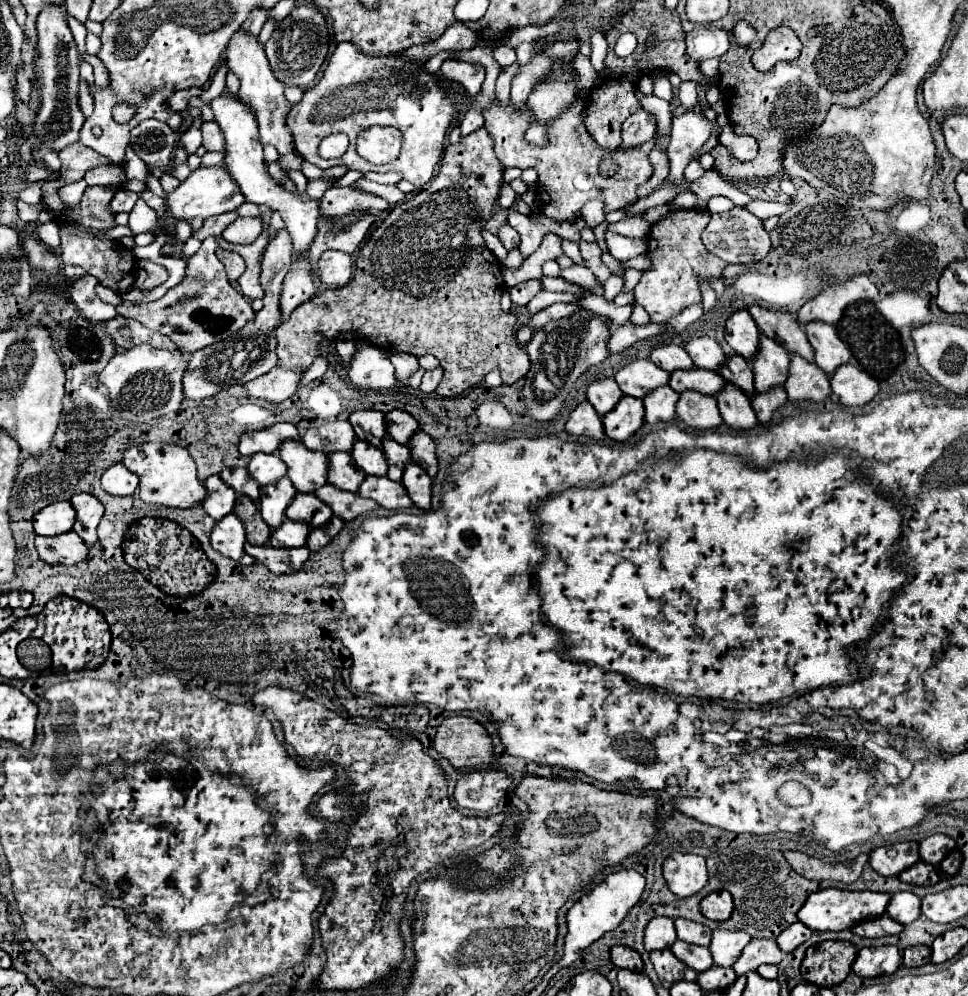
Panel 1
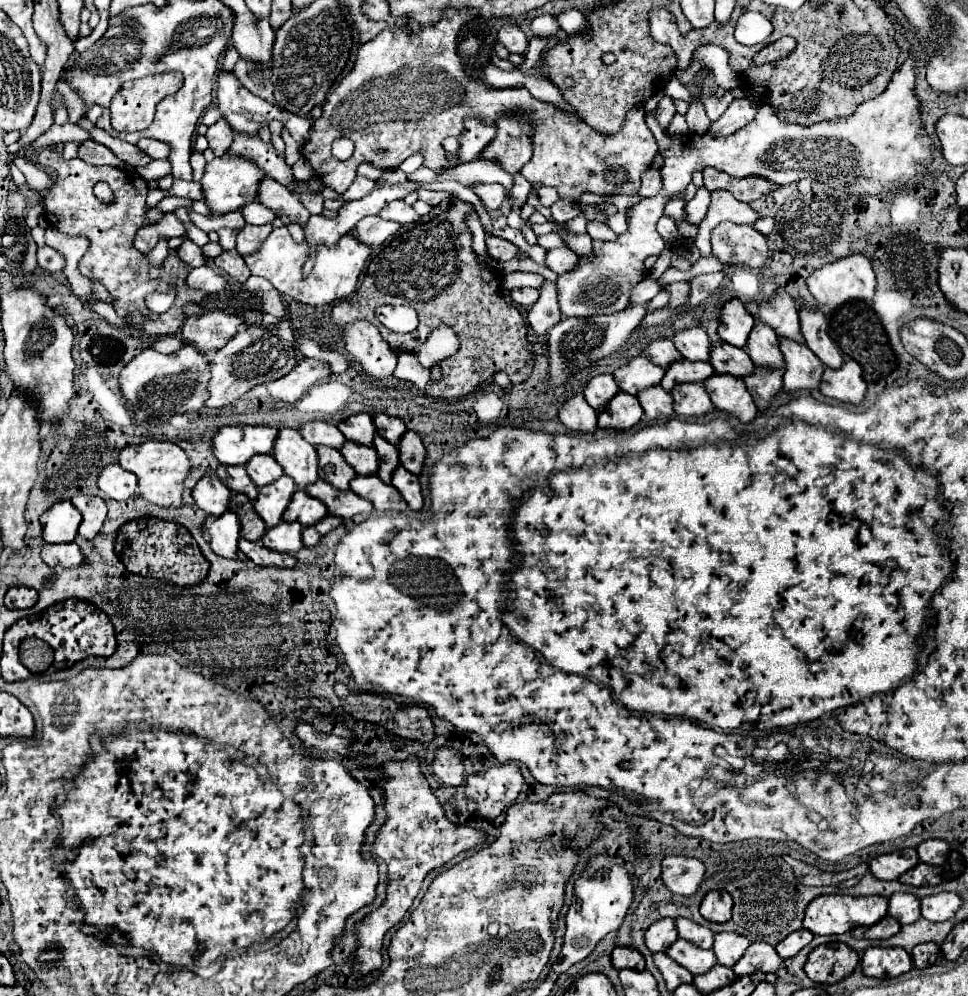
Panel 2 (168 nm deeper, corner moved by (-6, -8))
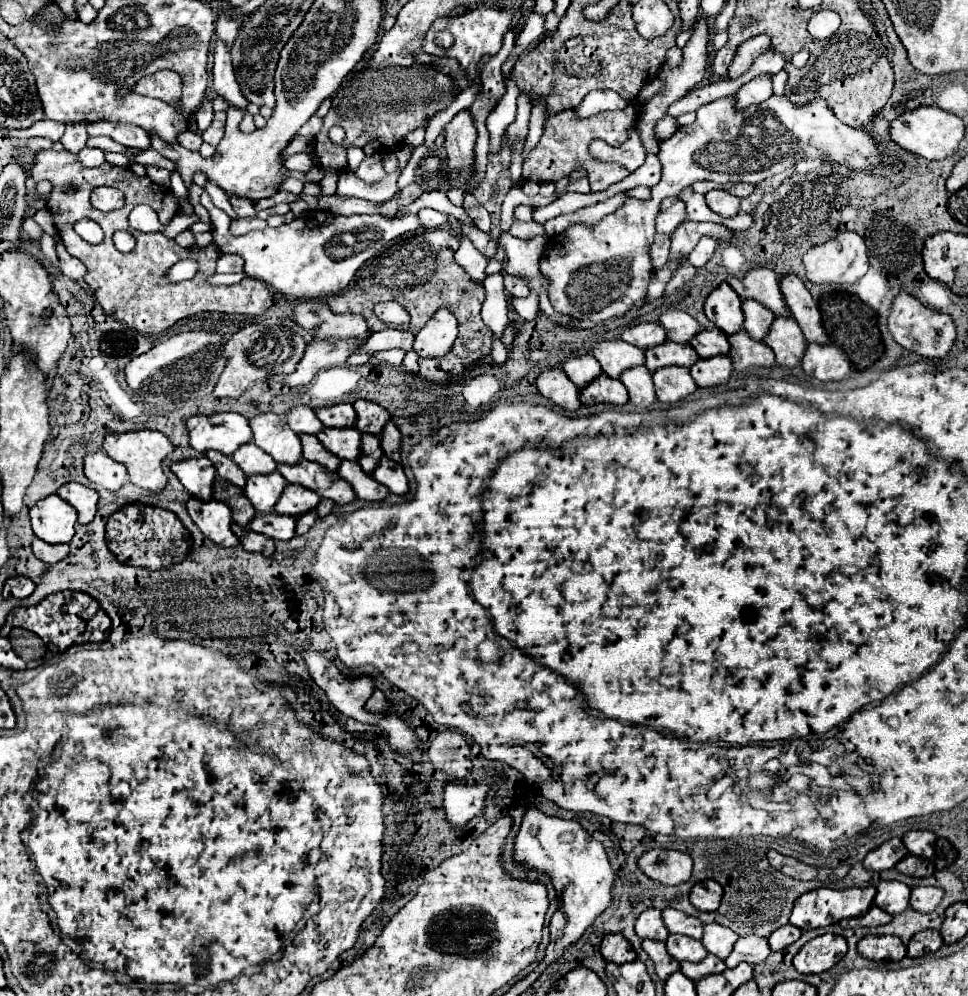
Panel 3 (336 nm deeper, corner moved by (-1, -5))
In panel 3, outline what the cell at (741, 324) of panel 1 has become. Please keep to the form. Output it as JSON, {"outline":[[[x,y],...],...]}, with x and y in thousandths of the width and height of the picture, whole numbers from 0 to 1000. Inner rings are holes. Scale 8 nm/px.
{"outline":[[[750,283],[733,293],[727,305],[727,315],[742,331],[746,331],[752,337],[762,333],[769,325],[767,301]]]}

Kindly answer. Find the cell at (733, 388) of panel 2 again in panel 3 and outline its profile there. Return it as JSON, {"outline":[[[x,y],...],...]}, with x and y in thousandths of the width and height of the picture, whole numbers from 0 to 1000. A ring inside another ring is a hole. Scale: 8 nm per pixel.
{"outline":[[[738,357],[733,361],[721,361],[721,365],[713,369],[713,373],[723,390],[736,390],[752,386],[756,378],[756,363],[754,357]]]}

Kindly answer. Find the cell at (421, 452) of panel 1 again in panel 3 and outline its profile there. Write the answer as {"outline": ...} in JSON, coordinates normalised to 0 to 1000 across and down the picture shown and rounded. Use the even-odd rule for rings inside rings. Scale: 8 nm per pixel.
{"outline":[[[401,424],[395,438],[393,438],[393,444],[395,444],[395,452],[397,456],[407,462],[407,464],[415,464],[415,434],[411,432],[411,428],[407,424]]]}

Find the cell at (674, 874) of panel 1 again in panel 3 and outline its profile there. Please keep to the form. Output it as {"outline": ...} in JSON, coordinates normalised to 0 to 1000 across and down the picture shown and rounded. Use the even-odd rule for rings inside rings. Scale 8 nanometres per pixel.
{"outline":[[[671,853],[659,863],[661,873],[684,888],[700,890],[713,884],[715,878],[715,861],[713,857],[700,853]]]}

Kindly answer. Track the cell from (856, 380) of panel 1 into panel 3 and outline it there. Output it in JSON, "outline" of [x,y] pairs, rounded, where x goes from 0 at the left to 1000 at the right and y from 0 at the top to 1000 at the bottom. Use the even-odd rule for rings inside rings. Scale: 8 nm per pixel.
{"outline":[[[835,345],[833,357],[829,359],[829,369],[835,378],[845,380],[847,384],[870,384],[880,376],[878,361],[860,345]]]}

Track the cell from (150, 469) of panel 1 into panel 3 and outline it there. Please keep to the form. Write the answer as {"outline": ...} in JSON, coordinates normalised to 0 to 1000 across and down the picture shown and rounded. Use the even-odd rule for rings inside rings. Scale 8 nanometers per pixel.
{"outline":[[[145,432],[145,434],[130,434],[130,436],[112,436],[107,442],[107,452],[112,458],[132,470],[134,484],[155,492],[155,494],[167,494],[174,486],[174,480],[167,472],[169,460],[174,460],[180,454],[180,446],[174,438],[159,432]]]}

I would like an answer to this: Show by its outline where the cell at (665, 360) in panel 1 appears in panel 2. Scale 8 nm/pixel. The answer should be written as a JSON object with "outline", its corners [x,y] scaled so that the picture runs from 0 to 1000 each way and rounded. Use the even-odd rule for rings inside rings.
{"outline":[[[677,340],[673,342],[666,350],[664,350],[664,356],[668,360],[673,360],[675,364],[679,364],[681,368],[691,368],[695,362],[699,360],[706,360],[701,356],[701,352],[695,348],[695,342],[693,340]]]}

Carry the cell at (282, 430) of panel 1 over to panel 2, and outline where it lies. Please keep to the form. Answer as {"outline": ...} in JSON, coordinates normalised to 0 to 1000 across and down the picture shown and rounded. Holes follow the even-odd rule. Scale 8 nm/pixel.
{"outline":[[[232,427],[220,439],[220,457],[228,467],[253,467],[265,455],[280,455],[288,431]]]}

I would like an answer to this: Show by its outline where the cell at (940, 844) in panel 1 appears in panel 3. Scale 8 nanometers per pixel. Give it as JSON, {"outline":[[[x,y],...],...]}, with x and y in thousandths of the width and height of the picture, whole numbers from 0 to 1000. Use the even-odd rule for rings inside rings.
{"outline":[[[944,833],[944,835],[936,835],[932,845],[936,847],[938,855],[944,859],[955,859],[955,861],[963,861],[965,859],[965,845],[967,845],[967,837],[959,835],[959,833]]]}

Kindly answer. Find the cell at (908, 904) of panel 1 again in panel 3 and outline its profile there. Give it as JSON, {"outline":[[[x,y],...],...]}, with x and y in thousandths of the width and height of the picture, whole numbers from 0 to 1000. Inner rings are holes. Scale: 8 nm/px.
{"outline":[[[926,884],[909,886],[905,894],[907,898],[903,902],[903,908],[913,916],[919,916],[921,920],[932,918],[940,908],[940,892],[932,886],[926,886]]]}

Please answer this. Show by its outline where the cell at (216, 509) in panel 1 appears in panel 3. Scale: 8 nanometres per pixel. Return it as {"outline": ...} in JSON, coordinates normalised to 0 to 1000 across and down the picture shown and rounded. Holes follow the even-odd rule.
{"outline":[[[213,458],[182,464],[178,466],[178,474],[184,478],[188,488],[196,494],[196,498],[211,504],[219,502],[223,474],[221,474],[221,466]]]}

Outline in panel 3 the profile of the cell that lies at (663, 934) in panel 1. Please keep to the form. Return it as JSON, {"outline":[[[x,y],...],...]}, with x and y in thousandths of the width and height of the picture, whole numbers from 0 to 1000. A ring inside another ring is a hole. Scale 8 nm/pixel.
{"outline":[[[671,912],[667,916],[663,916],[657,924],[657,938],[665,944],[688,944],[688,940],[692,938],[686,924],[684,924],[684,914]]]}

